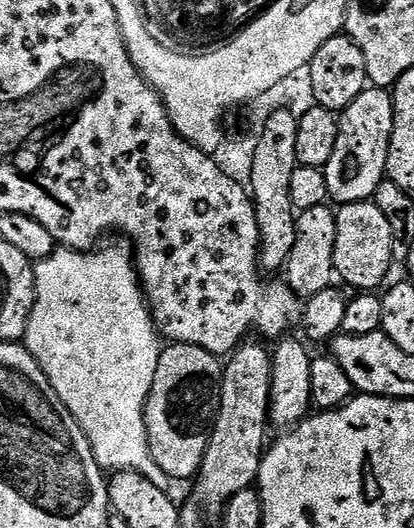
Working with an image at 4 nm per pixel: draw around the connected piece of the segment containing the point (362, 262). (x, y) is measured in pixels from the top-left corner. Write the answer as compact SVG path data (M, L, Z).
M374 202L343 204L336 212L335 273L358 290L374 290L386 276L394 254L394 231Z

